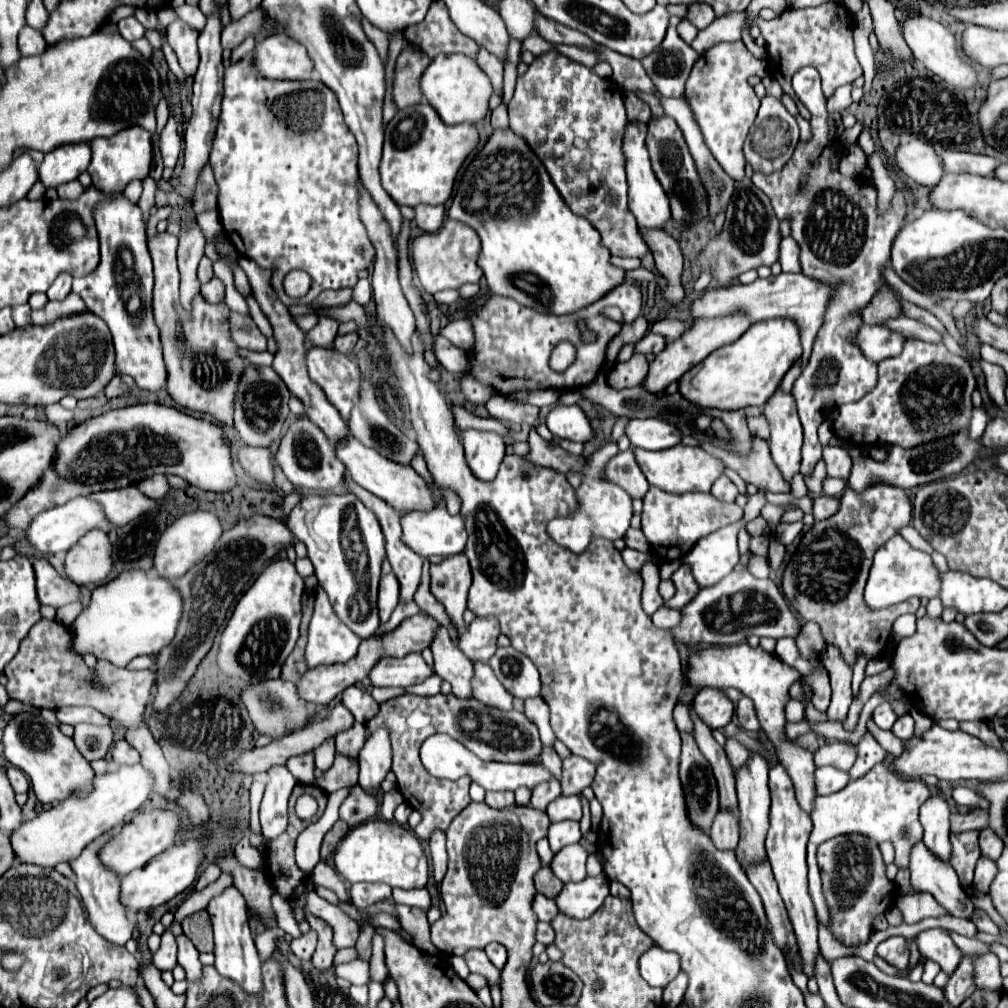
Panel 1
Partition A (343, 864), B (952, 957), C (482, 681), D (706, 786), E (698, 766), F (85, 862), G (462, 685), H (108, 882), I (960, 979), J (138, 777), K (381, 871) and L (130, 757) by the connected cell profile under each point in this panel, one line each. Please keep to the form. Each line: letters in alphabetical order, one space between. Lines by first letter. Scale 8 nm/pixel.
A K
B
C
D E
F H
G
I
J
L

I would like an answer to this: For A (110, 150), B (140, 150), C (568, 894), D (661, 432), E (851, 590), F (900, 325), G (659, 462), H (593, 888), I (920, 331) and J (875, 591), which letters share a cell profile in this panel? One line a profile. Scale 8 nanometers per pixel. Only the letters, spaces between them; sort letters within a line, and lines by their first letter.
A B
C H
D
E
F I
G
J

